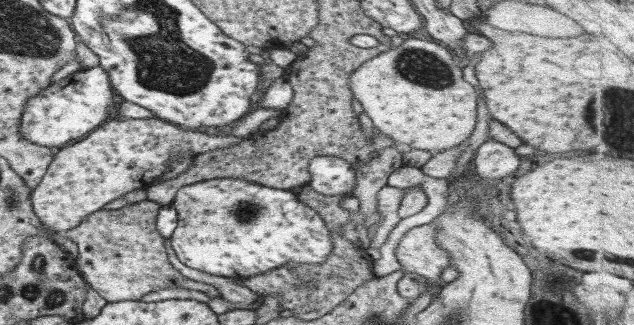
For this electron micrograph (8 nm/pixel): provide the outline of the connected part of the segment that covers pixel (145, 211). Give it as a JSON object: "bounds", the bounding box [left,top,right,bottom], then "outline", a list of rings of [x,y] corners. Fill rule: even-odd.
{"bounds":[64,198,218,303],"outline":[[[146,198],[119,209],[119,222],[123,224],[121,226],[123,238],[133,242],[131,248],[135,248],[133,250],[133,266],[131,266],[131,250],[123,252],[123,250],[117,250],[117,244],[103,244],[103,252],[101,252],[101,209],[88,214],[75,228],[64,232],[65,238],[75,243],[76,269],[87,284],[107,303],[140,301],[143,295],[165,288],[186,288],[211,297],[218,296],[215,287],[188,280],[172,268],[172,264],[167,260],[164,239],[155,228],[159,207],[160,205],[156,202]],[[95,234],[97,234],[97,250],[95,250]],[[91,250],[95,250],[95,252],[91,254]],[[107,268],[111,270],[111,274],[107,272]]]}

